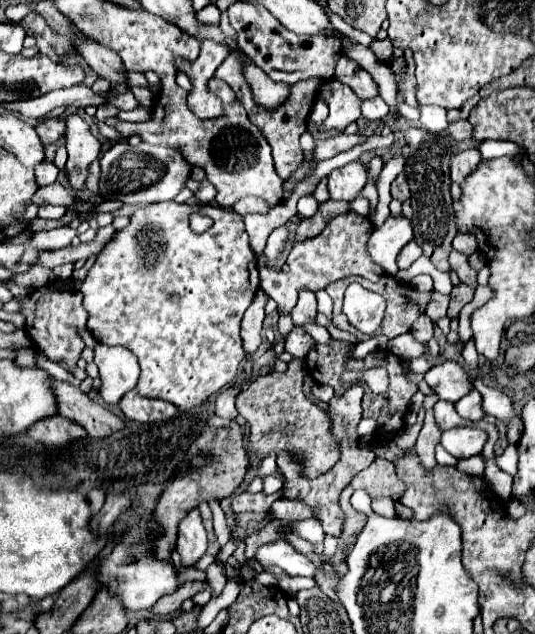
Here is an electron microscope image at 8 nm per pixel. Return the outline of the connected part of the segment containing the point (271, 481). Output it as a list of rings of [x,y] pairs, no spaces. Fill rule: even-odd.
[[[277,471],[275,475],[267,475],[267,477],[263,477],[263,481],[265,481],[263,493],[265,493],[265,495],[269,495],[269,493],[277,493],[277,491],[281,491],[285,477],[283,477],[283,473],[281,473],[281,471]]]

